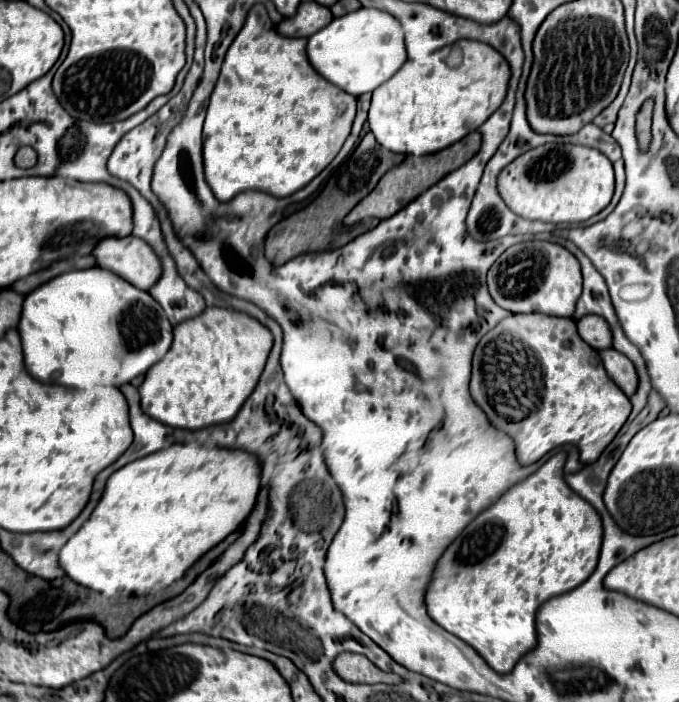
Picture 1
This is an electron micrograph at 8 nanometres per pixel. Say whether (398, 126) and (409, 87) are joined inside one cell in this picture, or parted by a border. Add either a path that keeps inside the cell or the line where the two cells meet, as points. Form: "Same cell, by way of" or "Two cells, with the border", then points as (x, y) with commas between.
Same cell, by way of (405, 117)

